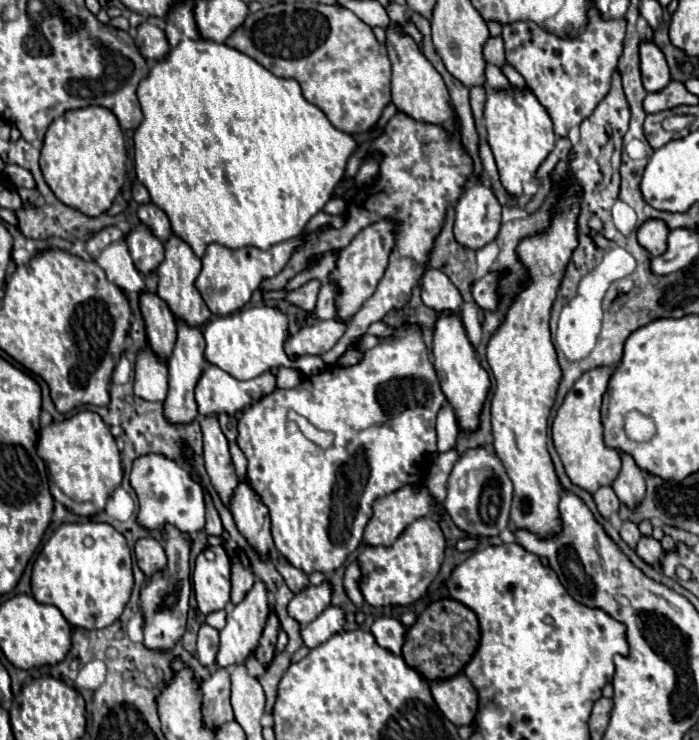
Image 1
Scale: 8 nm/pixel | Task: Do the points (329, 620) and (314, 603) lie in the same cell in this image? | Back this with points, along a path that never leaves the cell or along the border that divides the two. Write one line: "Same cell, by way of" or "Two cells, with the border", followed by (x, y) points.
Two cells, with the border (301, 626), (313, 621), (331, 604)

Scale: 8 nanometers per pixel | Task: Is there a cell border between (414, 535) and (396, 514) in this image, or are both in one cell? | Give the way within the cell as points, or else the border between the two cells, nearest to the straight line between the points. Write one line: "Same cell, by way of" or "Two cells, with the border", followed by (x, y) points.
Two cells, with the border (362, 547), (389, 547), (394, 544), (394, 541), (414, 521), (422, 517), (431, 516)

